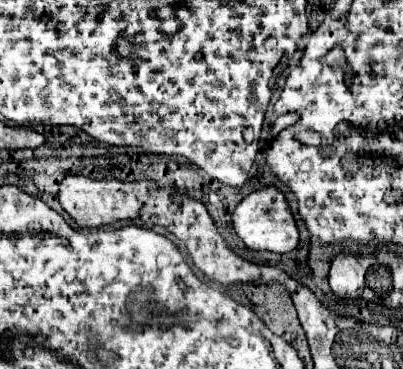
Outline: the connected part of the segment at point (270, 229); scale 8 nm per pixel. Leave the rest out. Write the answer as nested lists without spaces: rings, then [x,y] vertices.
[[[266,186],[266,188],[254,190],[252,194],[248,194],[236,206],[234,216],[232,216],[232,224],[234,224],[236,234],[252,250],[268,250],[268,252],[284,254],[284,252],[294,250],[298,246],[298,242],[300,242],[298,226],[294,222],[290,206],[288,206],[284,194],[276,186]]]

